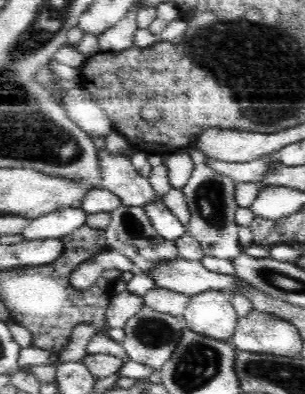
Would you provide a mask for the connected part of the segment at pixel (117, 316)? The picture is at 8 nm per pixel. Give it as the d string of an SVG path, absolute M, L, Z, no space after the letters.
M128 290L112 295L105 316L107 328L124 329L128 320L138 314L144 304L143 297Z

